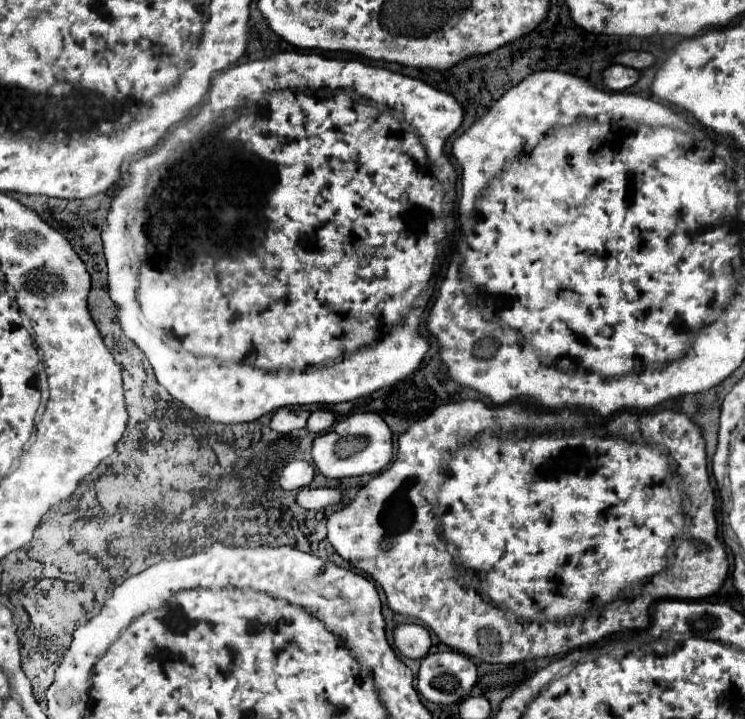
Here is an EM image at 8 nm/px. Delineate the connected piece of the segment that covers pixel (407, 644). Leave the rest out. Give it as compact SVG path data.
M402 623L394 629L394 647L410 659L422 659L430 649L430 633L418 623Z

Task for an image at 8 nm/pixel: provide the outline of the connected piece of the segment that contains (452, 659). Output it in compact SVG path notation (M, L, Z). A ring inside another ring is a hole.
M458 651L426 655L418 671L418 691L432 703L458 703L476 683L476 665Z

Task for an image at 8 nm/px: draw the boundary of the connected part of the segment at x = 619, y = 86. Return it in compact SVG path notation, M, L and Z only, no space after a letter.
M614 63L602 75L604 75L604 85L608 89L612 89L612 91L624 91L624 89L632 87L640 79L642 73L636 71L636 69L632 69L632 67Z

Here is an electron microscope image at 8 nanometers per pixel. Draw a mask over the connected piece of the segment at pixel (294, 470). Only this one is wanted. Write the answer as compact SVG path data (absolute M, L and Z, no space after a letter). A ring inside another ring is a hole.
M292 461L284 467L280 475L280 487L286 491L304 489L312 483L312 479L314 479L314 465L310 465L308 461Z

